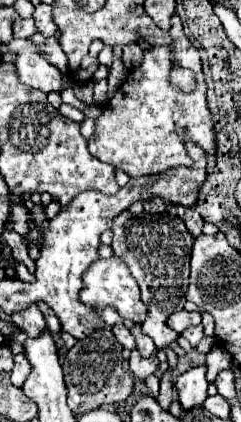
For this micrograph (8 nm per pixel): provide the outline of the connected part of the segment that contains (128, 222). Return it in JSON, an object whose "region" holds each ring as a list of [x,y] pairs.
{"region":[[[126,210],[120,216],[116,216],[112,232],[114,232],[112,250],[128,264],[132,276],[136,278],[142,290],[142,302],[148,306],[148,316],[142,322],[142,332],[154,340],[158,350],[168,348],[172,342],[178,340],[178,332],[168,328],[166,320],[170,314],[182,310],[186,304],[184,292],[188,290],[192,236],[186,230],[184,222],[170,212],[130,214]]]}

